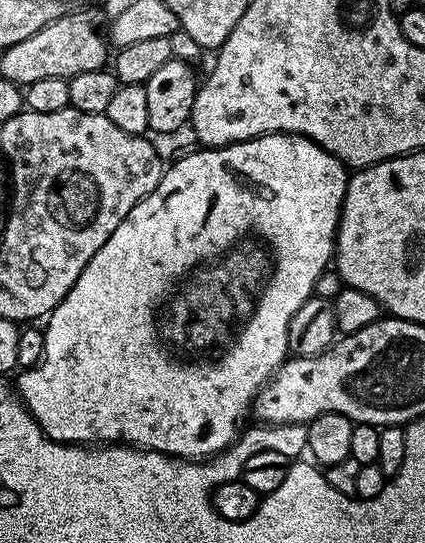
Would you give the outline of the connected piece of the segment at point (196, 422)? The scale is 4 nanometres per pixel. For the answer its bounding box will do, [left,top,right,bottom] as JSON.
[17,133,349,459]

